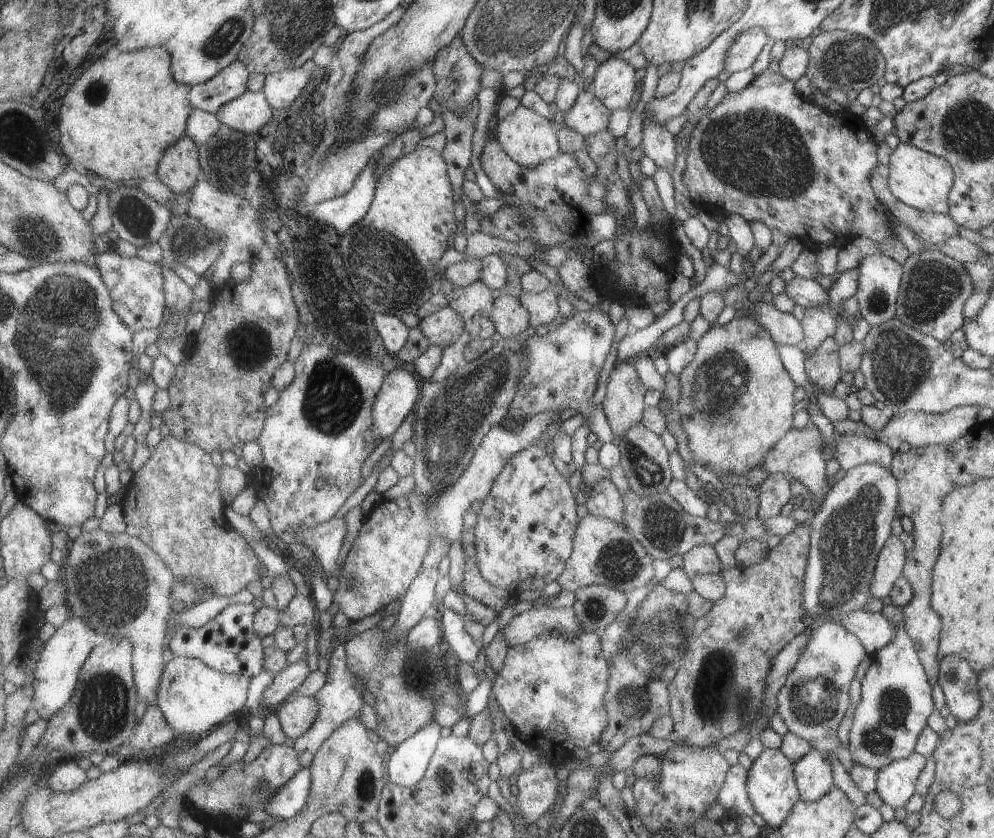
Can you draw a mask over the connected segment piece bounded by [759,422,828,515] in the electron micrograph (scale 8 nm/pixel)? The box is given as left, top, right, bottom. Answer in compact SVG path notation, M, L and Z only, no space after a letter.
M811 422L807 424L800 431L798 429L791 429L786 432L770 451L766 452L766 458L762 460L759 465L769 473L781 473L791 478L791 480L798 480L801 484L806 486L810 492L810 502L807 508L810 515L817 512L816 505L822 503L826 491L828 491L828 480L826 472L826 462L823 461L818 452L818 443L821 442L821 435L815 425Z

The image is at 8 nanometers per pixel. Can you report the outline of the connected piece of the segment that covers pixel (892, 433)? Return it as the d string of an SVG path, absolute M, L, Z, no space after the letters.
M965 405L953 407L944 413L924 413L921 411L892 413L886 425L880 431L870 433L870 437L889 446L893 451L897 450L901 442L907 442L911 447L924 447L933 443L947 446L948 443L965 434L975 424L975 414L978 408Z

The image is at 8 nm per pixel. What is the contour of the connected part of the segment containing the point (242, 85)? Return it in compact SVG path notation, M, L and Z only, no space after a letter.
M237 59L205 82L192 85L190 101L194 108L216 112L248 89L250 70Z

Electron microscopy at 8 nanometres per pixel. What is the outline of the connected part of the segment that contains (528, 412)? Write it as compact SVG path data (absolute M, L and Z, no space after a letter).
M577 311L561 325L551 327L545 336L530 336L524 342L528 361L526 371L518 382L518 395L508 412L510 418L529 423L539 413L561 412L573 408L575 414L584 417L584 423L599 441L615 443L614 428L606 415L603 402L600 405L593 404L603 364L615 342L615 332L617 326L607 314L599 311Z

